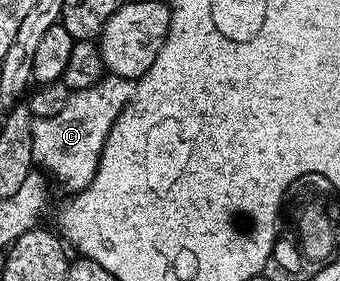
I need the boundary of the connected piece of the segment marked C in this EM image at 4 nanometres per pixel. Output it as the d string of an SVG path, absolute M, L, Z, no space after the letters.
M105 75L96 85L73 92L68 98L68 106L58 115L33 120L33 162L53 182L61 181L69 194L90 187L102 159L106 135L110 135L110 127L114 127L135 90L135 84L129 78Z

